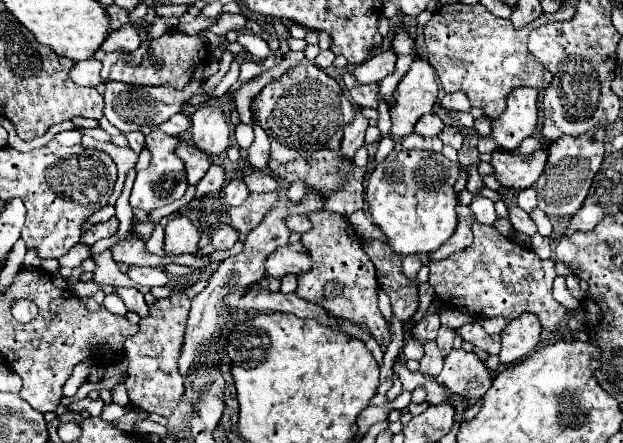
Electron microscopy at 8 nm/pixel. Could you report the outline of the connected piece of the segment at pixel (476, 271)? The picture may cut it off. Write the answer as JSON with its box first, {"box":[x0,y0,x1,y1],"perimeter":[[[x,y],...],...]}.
{"box":[429,222,567,332],"perimeter":[[[473,222],[473,244],[445,260],[429,262],[429,284],[439,300],[451,306],[463,306],[477,316],[503,316],[507,322],[529,312],[541,322],[541,328],[555,332],[567,314],[567,308],[551,296],[555,280],[555,260],[541,260],[531,248],[501,236],[495,226]]]}

